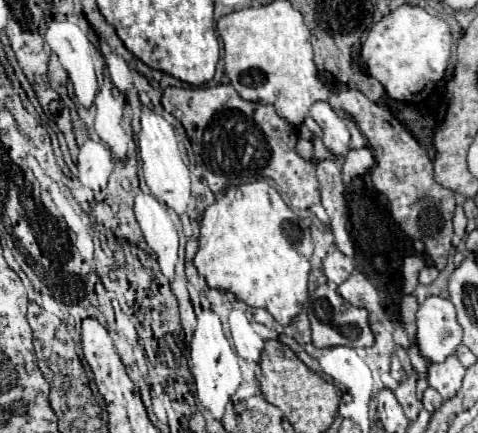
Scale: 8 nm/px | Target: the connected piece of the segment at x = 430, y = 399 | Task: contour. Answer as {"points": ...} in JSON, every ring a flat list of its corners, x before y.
{"points":[[427,386,425,388,425,392,423,392,423,408,425,410,429,410,429,412,435,412,435,410,439,410,441,408,441,404,443,404,443,398,441,398,441,394,435,390,435,388,431,388,431,386]]}

